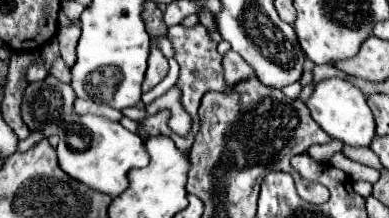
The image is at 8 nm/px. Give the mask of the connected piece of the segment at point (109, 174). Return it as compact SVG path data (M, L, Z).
M77 113L73 115L71 121L59 127L57 157L59 167L67 171L67 175L111 197L123 193L129 187L127 175L133 167L145 167L149 163L149 153L145 149L143 139L137 133L127 131L121 123L113 123L107 117L77 115Z

